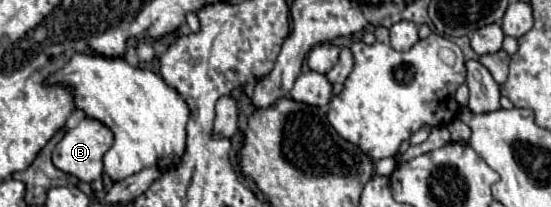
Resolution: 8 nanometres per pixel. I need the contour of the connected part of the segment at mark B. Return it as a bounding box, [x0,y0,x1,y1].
[52,117,114,183]

